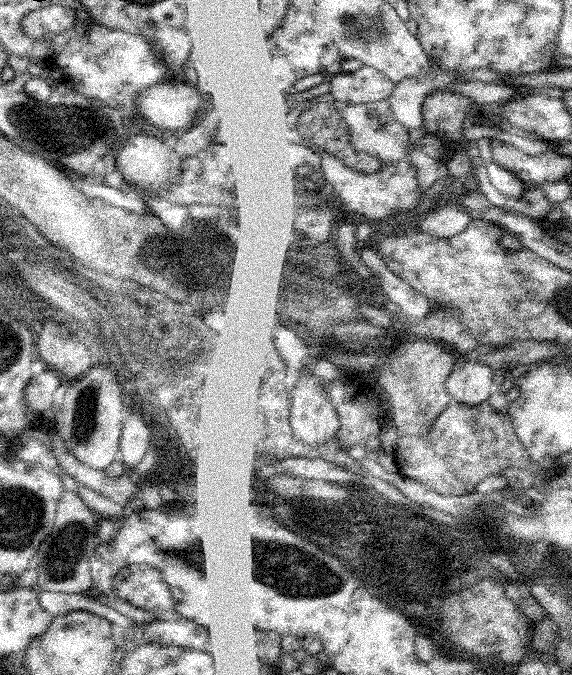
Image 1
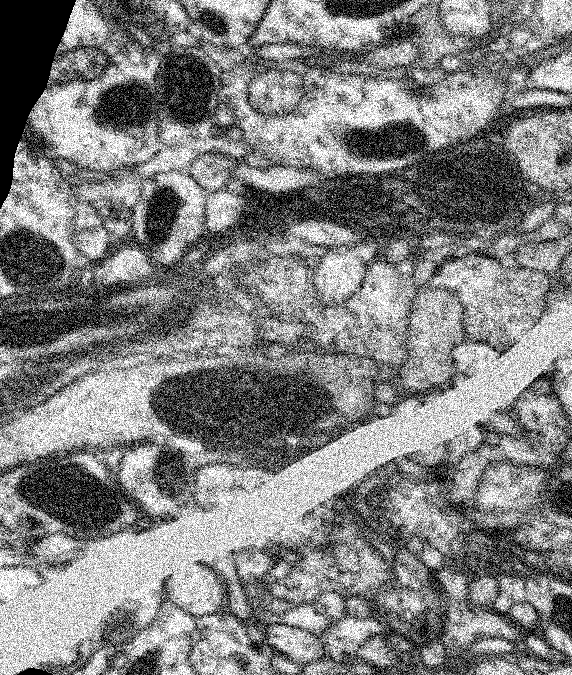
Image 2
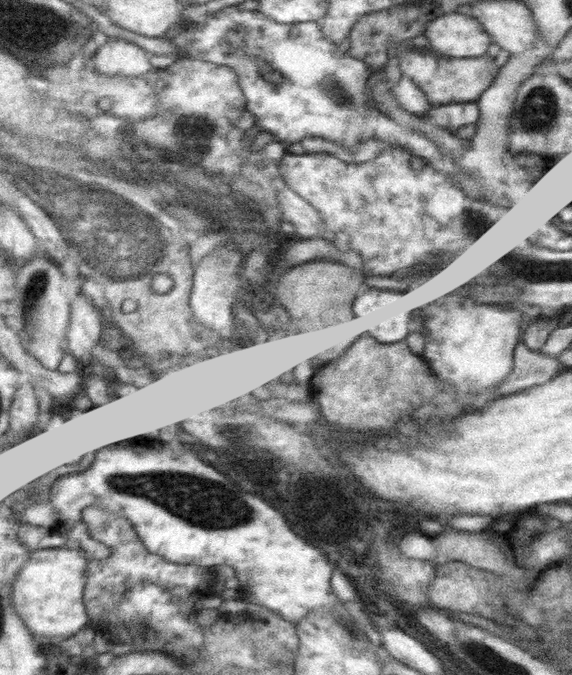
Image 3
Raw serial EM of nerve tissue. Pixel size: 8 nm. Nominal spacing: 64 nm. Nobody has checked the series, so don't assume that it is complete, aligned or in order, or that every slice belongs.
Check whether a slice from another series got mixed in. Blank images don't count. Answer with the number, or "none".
none

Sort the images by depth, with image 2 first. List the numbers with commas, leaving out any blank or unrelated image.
2, 1, 3

